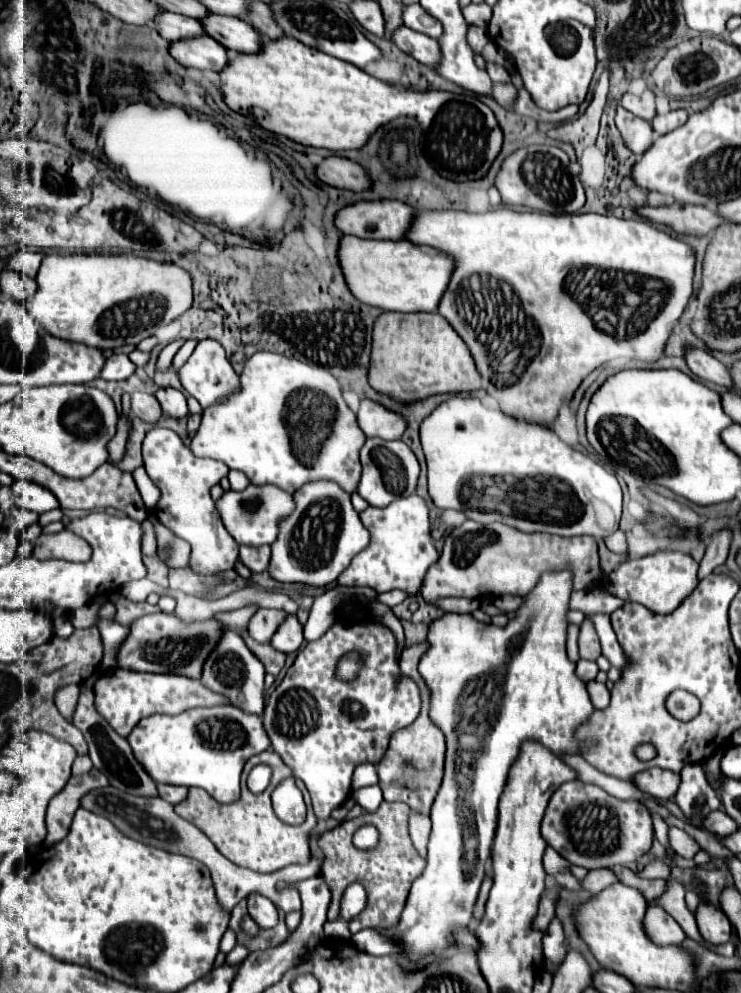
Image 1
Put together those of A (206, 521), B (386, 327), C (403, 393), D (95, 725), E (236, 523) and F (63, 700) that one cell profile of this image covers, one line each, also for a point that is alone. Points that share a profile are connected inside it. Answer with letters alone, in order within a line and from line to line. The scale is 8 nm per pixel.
A
B C
D
E
F

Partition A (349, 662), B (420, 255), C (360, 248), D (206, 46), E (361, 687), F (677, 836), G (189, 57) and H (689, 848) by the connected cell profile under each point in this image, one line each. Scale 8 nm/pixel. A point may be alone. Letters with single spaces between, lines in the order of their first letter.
A
B C
D G
E
F H

